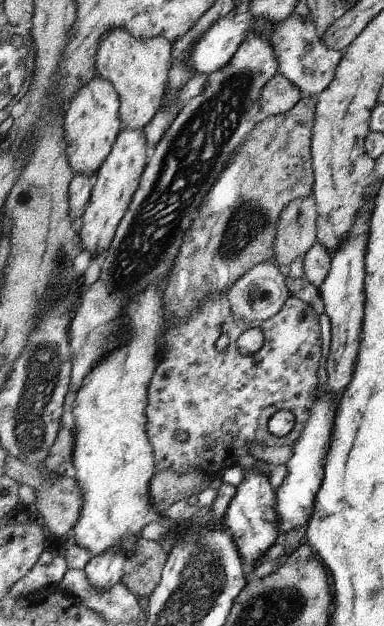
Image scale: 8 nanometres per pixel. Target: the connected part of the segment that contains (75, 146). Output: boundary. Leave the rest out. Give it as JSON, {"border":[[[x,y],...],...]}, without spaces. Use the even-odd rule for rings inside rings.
{"border":[[[100,74],[93,78],[81,92],[73,98],[70,108],[63,120],[67,140],[69,140],[69,162],[75,170],[75,174],[97,177],[98,172],[105,166],[105,162],[112,155],[117,140],[124,131],[124,122],[120,110],[122,100],[120,92],[117,92],[115,84]]]}

